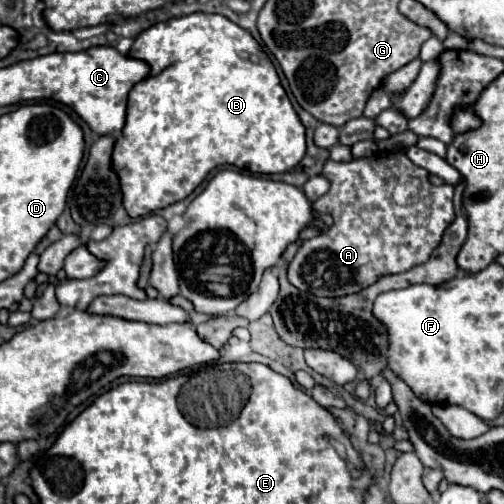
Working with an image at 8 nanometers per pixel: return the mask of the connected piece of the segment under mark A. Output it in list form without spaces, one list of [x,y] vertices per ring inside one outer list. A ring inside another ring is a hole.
[[[402,151],[376,153],[362,159],[352,159],[348,163],[336,163],[328,159],[324,163],[322,175],[330,181],[330,191],[322,195],[318,201],[314,201],[312,207],[318,213],[330,213],[334,217],[334,225],[324,235],[304,241],[298,247],[294,259],[290,261],[288,281],[300,291],[310,291],[312,295],[318,297],[344,297],[350,293],[358,293],[360,289],[376,283],[384,275],[404,273],[414,265],[428,261],[430,253],[440,245],[446,227],[454,221],[454,207],[452,207],[454,187],[448,183],[432,185],[428,179],[430,173],[416,167]],[[400,183],[414,183],[414,187],[418,189],[416,203],[398,205],[392,199],[392,193]]]

